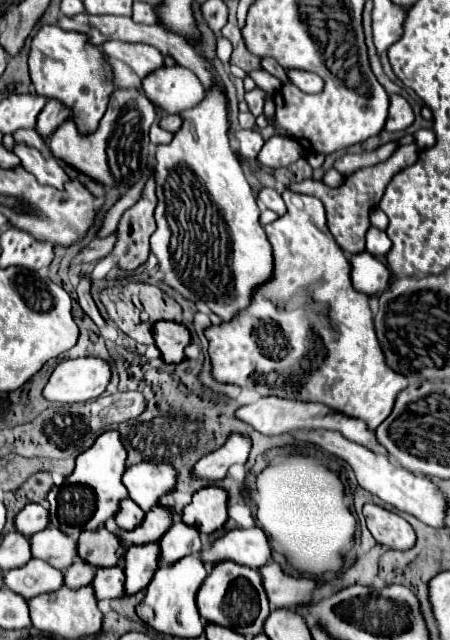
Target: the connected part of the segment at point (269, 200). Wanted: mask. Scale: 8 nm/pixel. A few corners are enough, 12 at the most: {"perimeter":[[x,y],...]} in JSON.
{"perimeter":[[262,187],[256,197],[264,207],[286,213],[282,195],[274,189]]}

